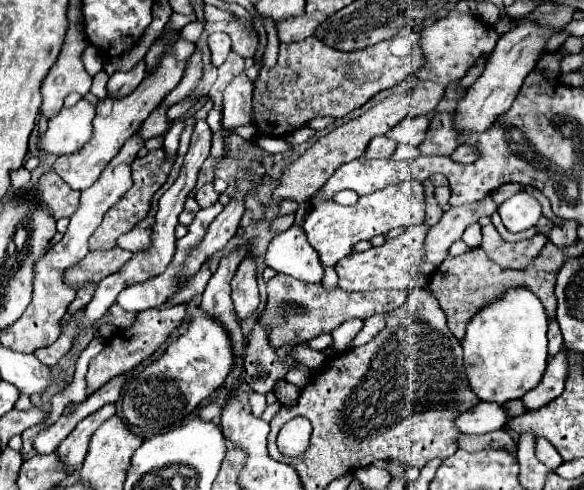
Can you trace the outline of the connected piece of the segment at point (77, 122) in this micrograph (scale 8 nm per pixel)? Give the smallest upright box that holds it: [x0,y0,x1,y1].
[38,98,94,154]

